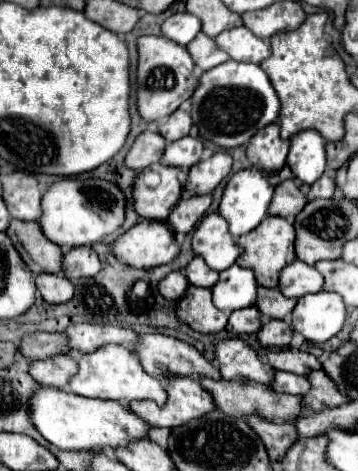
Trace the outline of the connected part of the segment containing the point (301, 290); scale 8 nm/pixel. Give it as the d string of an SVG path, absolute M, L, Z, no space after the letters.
M295 260L281 272L281 280L277 288L287 298L301 298L305 294L321 292L323 290L323 276L317 272L315 266L309 266L301 260Z

